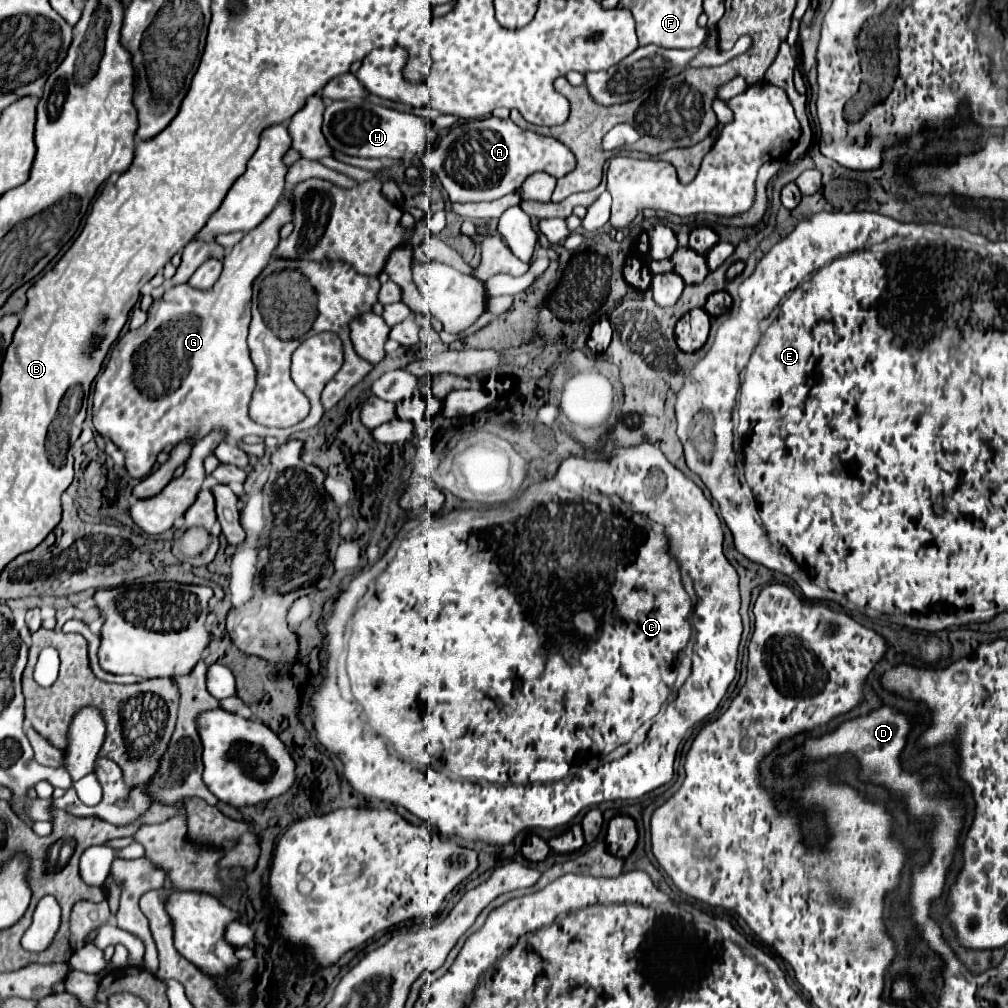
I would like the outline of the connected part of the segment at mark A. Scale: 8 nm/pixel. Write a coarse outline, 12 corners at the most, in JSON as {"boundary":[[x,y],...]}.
{"boundary":[[494,116],[422,154],[452,202],[496,200],[576,166],[558,140]]}

